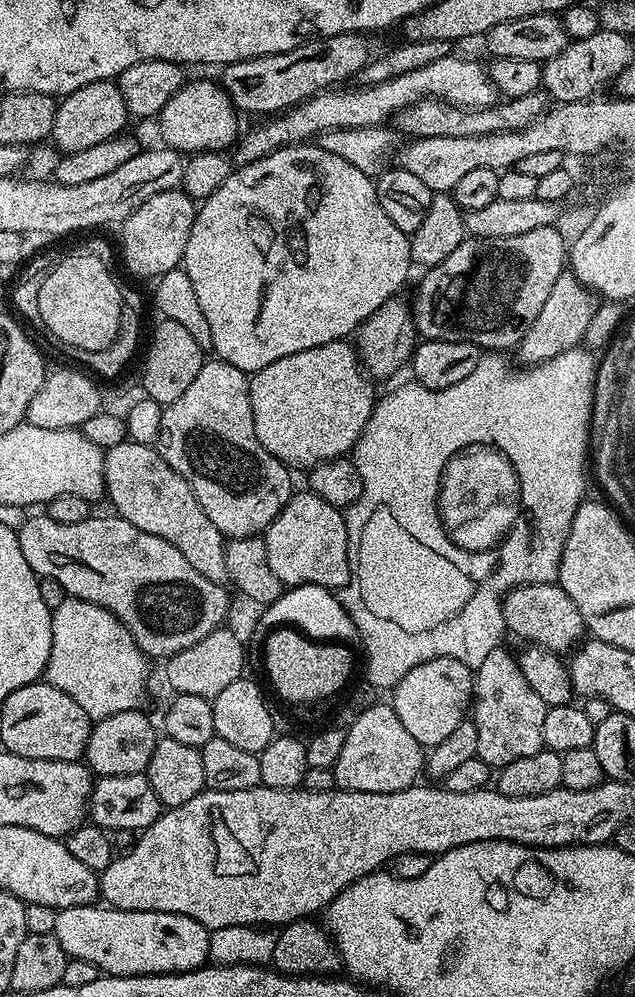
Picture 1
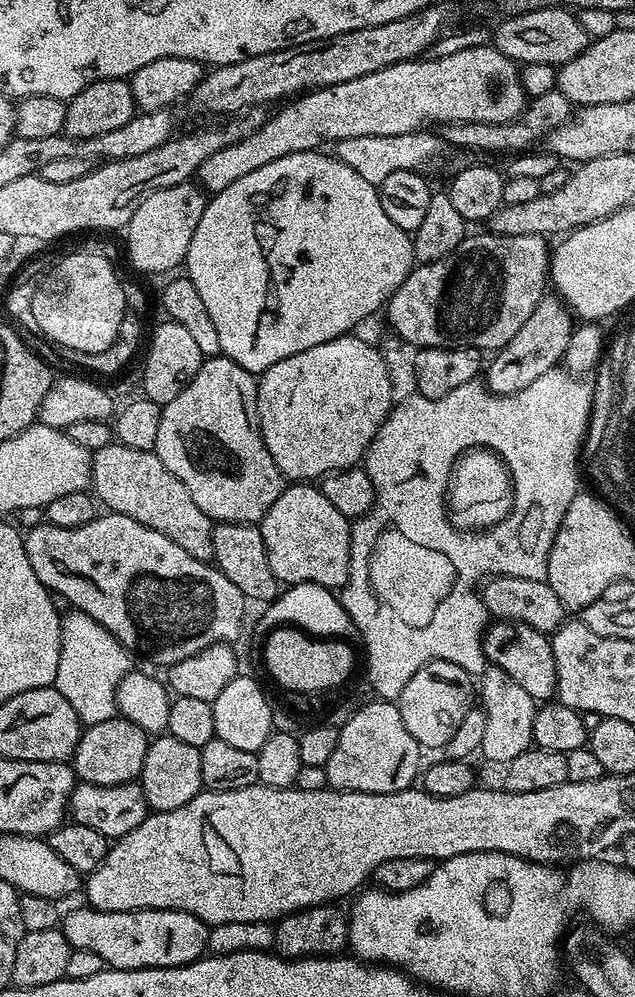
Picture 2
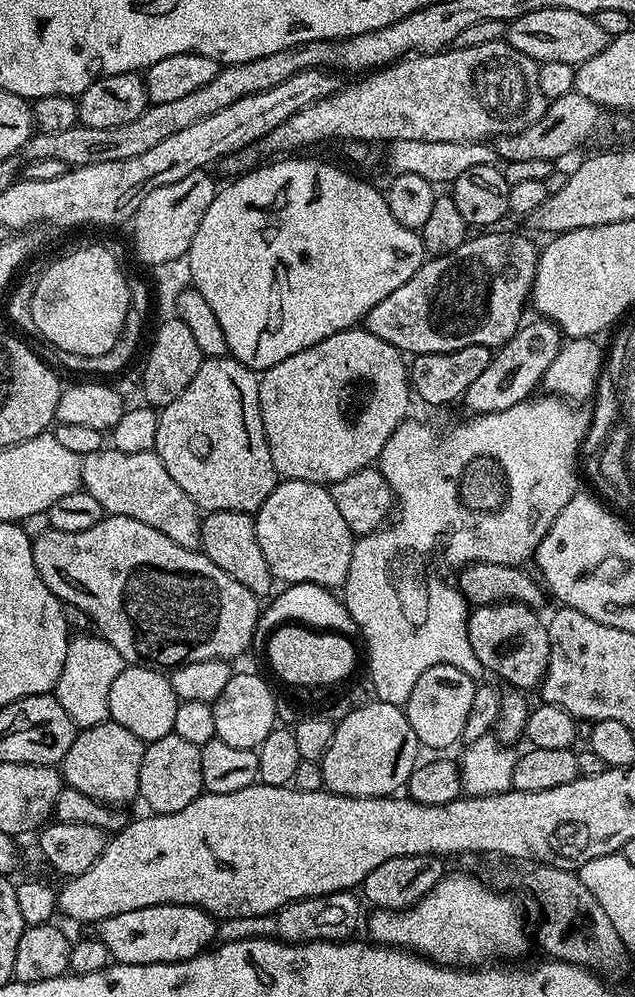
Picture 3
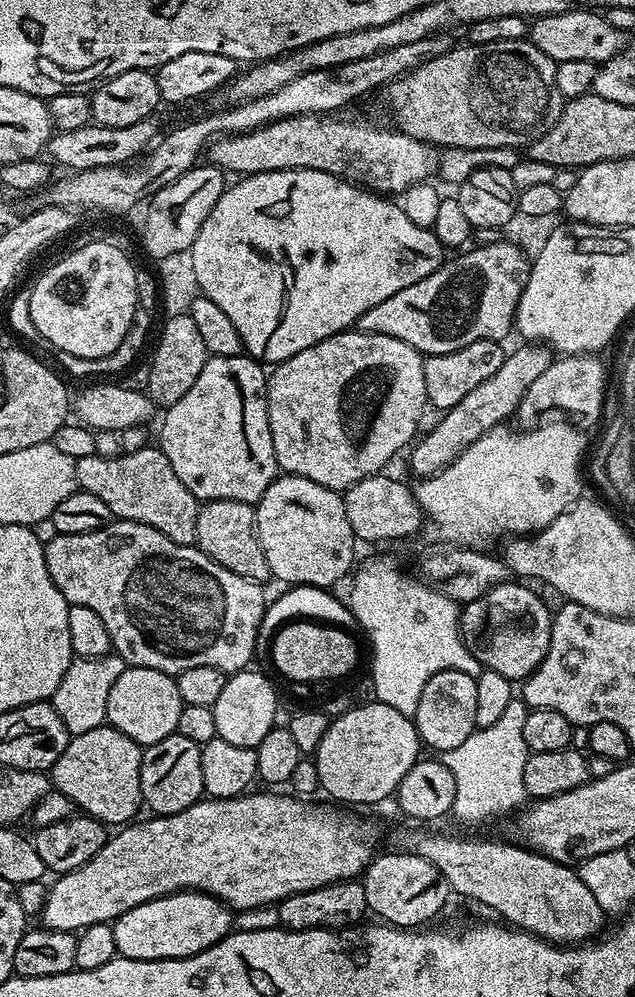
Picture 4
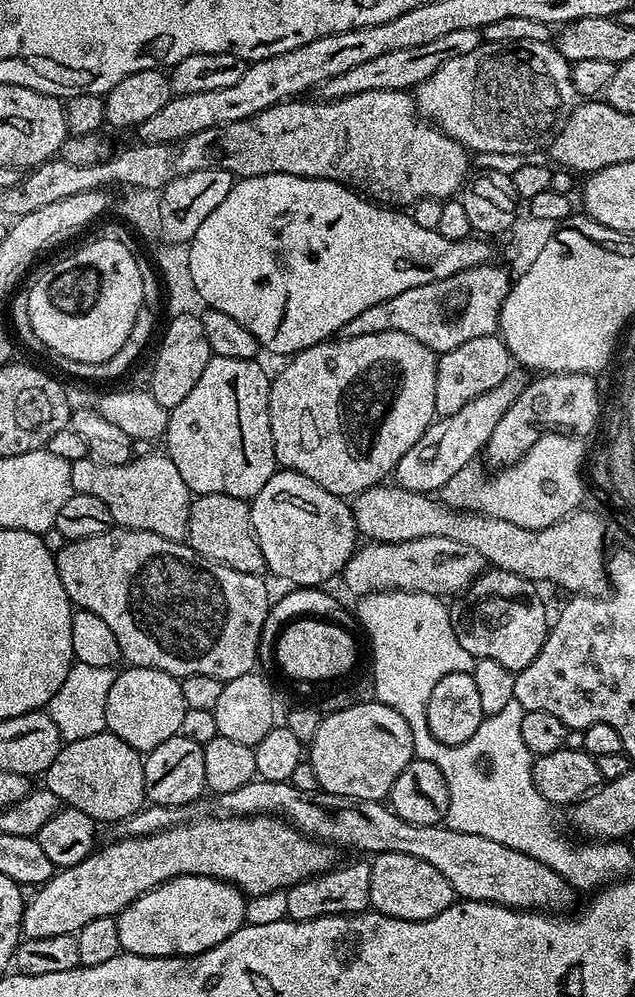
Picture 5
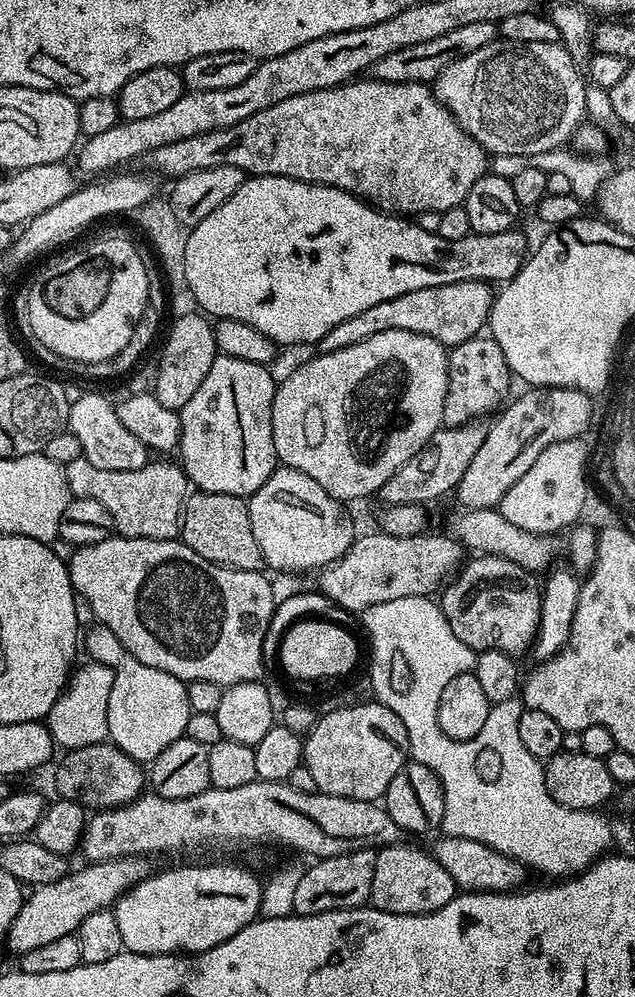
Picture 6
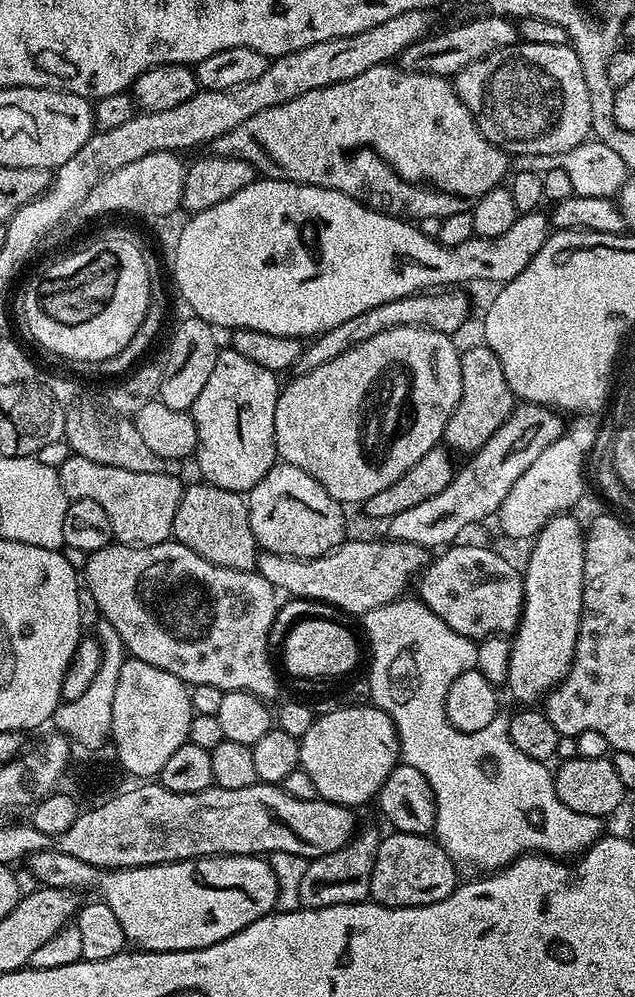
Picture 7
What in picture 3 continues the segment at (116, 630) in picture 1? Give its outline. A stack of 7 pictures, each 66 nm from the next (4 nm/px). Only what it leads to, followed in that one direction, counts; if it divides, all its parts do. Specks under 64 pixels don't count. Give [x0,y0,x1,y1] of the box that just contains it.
[54,635,126,729]

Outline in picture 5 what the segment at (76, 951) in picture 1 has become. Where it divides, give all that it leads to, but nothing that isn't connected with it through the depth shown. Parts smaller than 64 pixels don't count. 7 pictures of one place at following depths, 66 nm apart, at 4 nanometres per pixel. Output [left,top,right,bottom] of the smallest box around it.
[118,876,245,956]

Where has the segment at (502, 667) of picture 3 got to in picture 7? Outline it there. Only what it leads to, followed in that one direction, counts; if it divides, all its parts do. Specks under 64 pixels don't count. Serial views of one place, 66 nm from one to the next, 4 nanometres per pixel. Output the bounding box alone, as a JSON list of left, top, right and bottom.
[418,542,524,642]

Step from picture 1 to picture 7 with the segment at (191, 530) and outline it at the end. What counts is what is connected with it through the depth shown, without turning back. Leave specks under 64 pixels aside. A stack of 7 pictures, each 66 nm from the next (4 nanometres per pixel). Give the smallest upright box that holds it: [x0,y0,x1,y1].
[58,454,185,548]

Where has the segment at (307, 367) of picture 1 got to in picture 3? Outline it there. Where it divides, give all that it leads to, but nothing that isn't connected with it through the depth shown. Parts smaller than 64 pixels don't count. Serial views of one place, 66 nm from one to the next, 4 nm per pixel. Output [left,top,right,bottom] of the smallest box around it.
[258,326,414,486]

